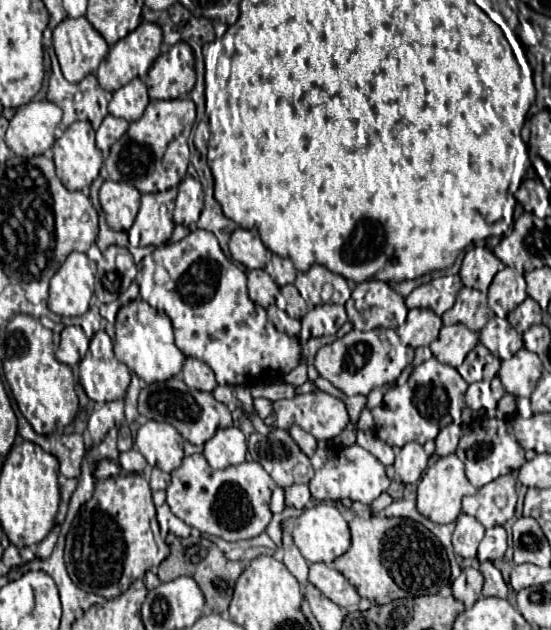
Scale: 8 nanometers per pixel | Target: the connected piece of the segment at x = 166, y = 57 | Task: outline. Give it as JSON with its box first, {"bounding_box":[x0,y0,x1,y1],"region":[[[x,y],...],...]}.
{"bounding_box":[149,42,195,100],"region":[[[186,42],[175,44],[167,54],[161,54],[149,70],[149,96],[155,100],[181,98],[195,86],[194,55]]]}

